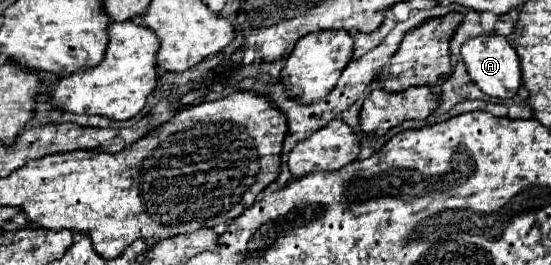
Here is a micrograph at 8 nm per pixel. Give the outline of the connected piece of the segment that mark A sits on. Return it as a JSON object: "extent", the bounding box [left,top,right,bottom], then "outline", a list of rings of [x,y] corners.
{"extent":[460,33,522,99],"outline":[[[492,33],[492,35],[478,35],[478,37],[470,37],[462,43],[460,47],[460,55],[462,61],[466,65],[466,71],[470,75],[470,79],[490,97],[500,97],[500,99],[508,99],[514,97],[516,91],[522,85],[522,75],[520,75],[520,63],[518,63],[518,55],[516,49],[508,43],[508,39],[500,33]]]}

